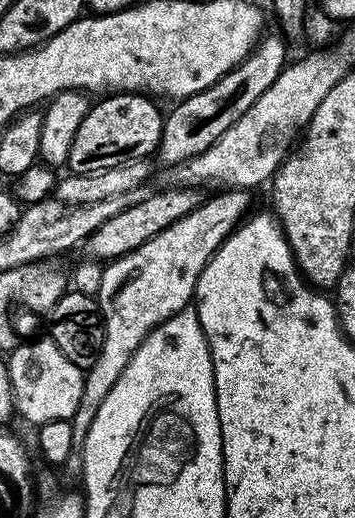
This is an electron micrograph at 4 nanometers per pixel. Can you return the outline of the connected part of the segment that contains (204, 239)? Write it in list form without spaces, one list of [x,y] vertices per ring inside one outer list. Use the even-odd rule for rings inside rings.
[[[223,188],[212,194],[215,194],[212,198],[204,197],[199,206],[189,212],[189,216],[181,216],[181,220],[169,224],[169,228],[157,232],[153,240],[145,240],[141,248],[110,259],[103,266],[97,301],[105,324],[105,344],[101,348],[101,356],[97,356],[97,364],[93,364],[93,368],[83,375],[81,404],[77,404],[77,412],[69,419],[73,428],[73,452],[65,467],[66,473],[78,475],[82,471],[83,445],[93,424],[93,416],[97,416],[113,384],[121,380],[125,364],[133,360],[137,348],[141,348],[149,332],[192,305],[195,285],[205,264],[209,264],[217,248],[221,248],[221,244],[252,209],[252,191]]]

